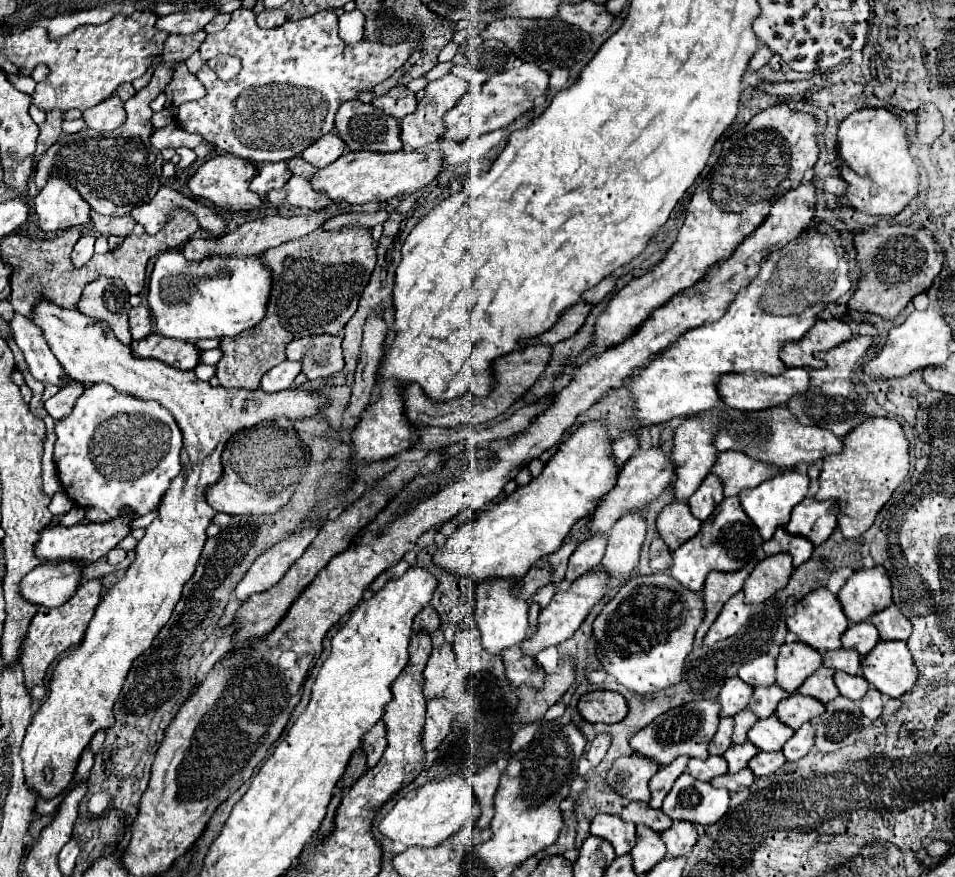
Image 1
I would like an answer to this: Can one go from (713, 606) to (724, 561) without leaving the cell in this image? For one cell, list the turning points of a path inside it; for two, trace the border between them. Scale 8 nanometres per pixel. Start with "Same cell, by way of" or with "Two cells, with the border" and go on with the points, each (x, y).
Two cells, with the border (702, 593), (706, 579), (708, 578), (708, 575), (711, 572), (738, 572), (741, 571), (741, 568), (748, 566), (754, 559), (757, 559)

